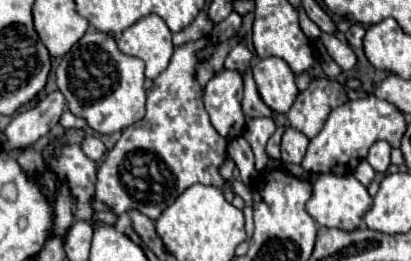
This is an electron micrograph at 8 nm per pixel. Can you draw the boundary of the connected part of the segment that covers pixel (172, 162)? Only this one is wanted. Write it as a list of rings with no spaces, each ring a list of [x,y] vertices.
[[[203,37],[199,41],[193,41],[175,49],[169,61],[169,67],[153,81],[153,87],[147,93],[145,117],[139,123],[133,123],[131,127],[127,127],[121,139],[115,143],[115,147],[105,155],[97,171],[95,199],[105,203],[115,215],[123,215],[129,209],[137,209],[155,221],[193,183],[213,185],[217,189],[223,189],[223,185],[227,183],[219,173],[219,167],[227,159],[227,141],[209,123],[209,115],[201,99],[201,89],[195,79],[195,65],[197,65],[195,51],[205,45],[207,45],[207,39]]]

